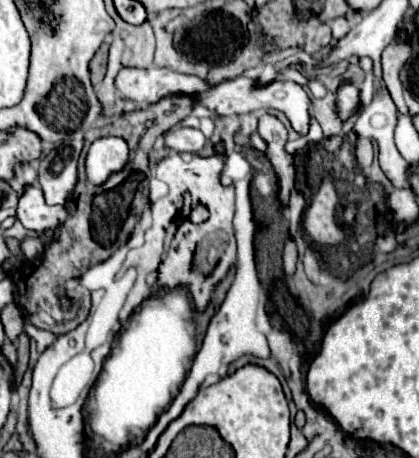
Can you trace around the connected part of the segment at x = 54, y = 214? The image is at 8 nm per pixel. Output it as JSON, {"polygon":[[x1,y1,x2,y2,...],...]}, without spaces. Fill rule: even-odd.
{"polygon":[[39,186,27,188,27,192,19,198,17,206,17,220,37,234,43,234,45,230,55,230,61,226,67,218,67,212,63,206,49,206,43,198,43,192]]}

